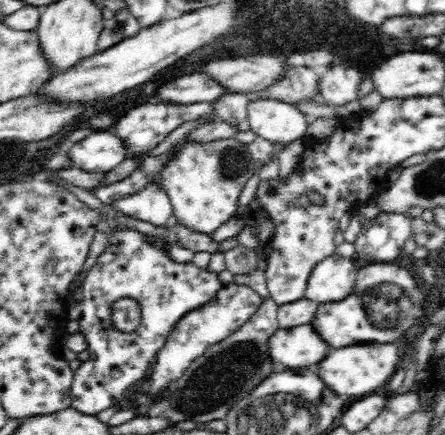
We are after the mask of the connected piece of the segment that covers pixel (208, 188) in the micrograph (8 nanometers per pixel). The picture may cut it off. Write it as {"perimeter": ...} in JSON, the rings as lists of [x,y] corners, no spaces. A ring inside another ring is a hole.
{"perimeter":[[[187,134],[168,151],[168,160],[154,173],[152,183],[169,198],[179,226],[209,235],[221,225],[229,225],[235,215],[237,198],[247,183],[255,161],[248,144],[237,138],[189,140]]]}

